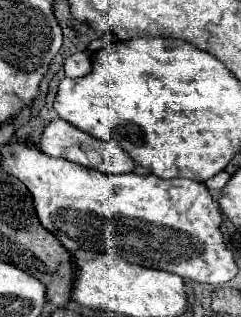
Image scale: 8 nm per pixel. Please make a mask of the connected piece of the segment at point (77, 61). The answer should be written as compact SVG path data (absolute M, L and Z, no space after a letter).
M90 51L74 53L64 61L64 71L66 77L84 77L92 71L92 61L90 61Z

